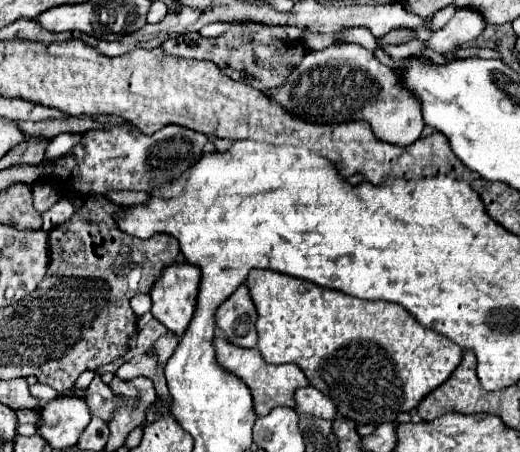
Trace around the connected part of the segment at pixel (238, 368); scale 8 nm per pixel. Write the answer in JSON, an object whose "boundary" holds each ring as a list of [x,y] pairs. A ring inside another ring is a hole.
{"boundary":[[[221,337],[215,339],[215,349],[217,349],[217,359],[219,359],[221,367],[235,373],[237,377],[241,377],[249,385],[251,395],[253,395],[253,407],[255,407],[257,415],[268,415],[277,405],[291,407],[291,403],[295,403],[295,399],[293,399],[295,391],[299,387],[309,385],[307,377],[303,375],[303,371],[299,371],[299,367],[295,367],[295,365],[269,365],[263,361],[263,357],[259,355],[257,349],[239,349]]]}

